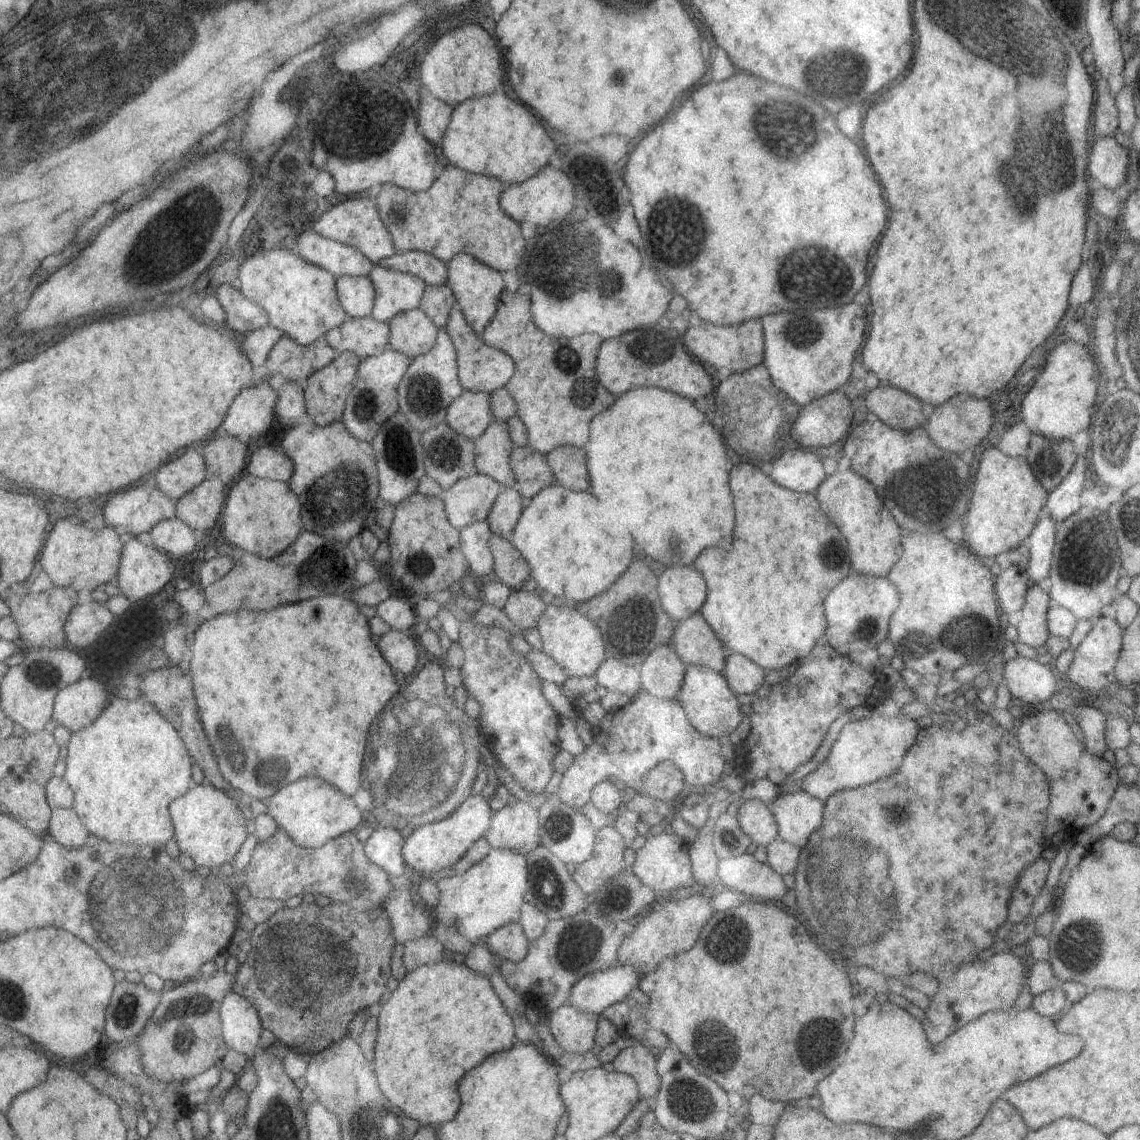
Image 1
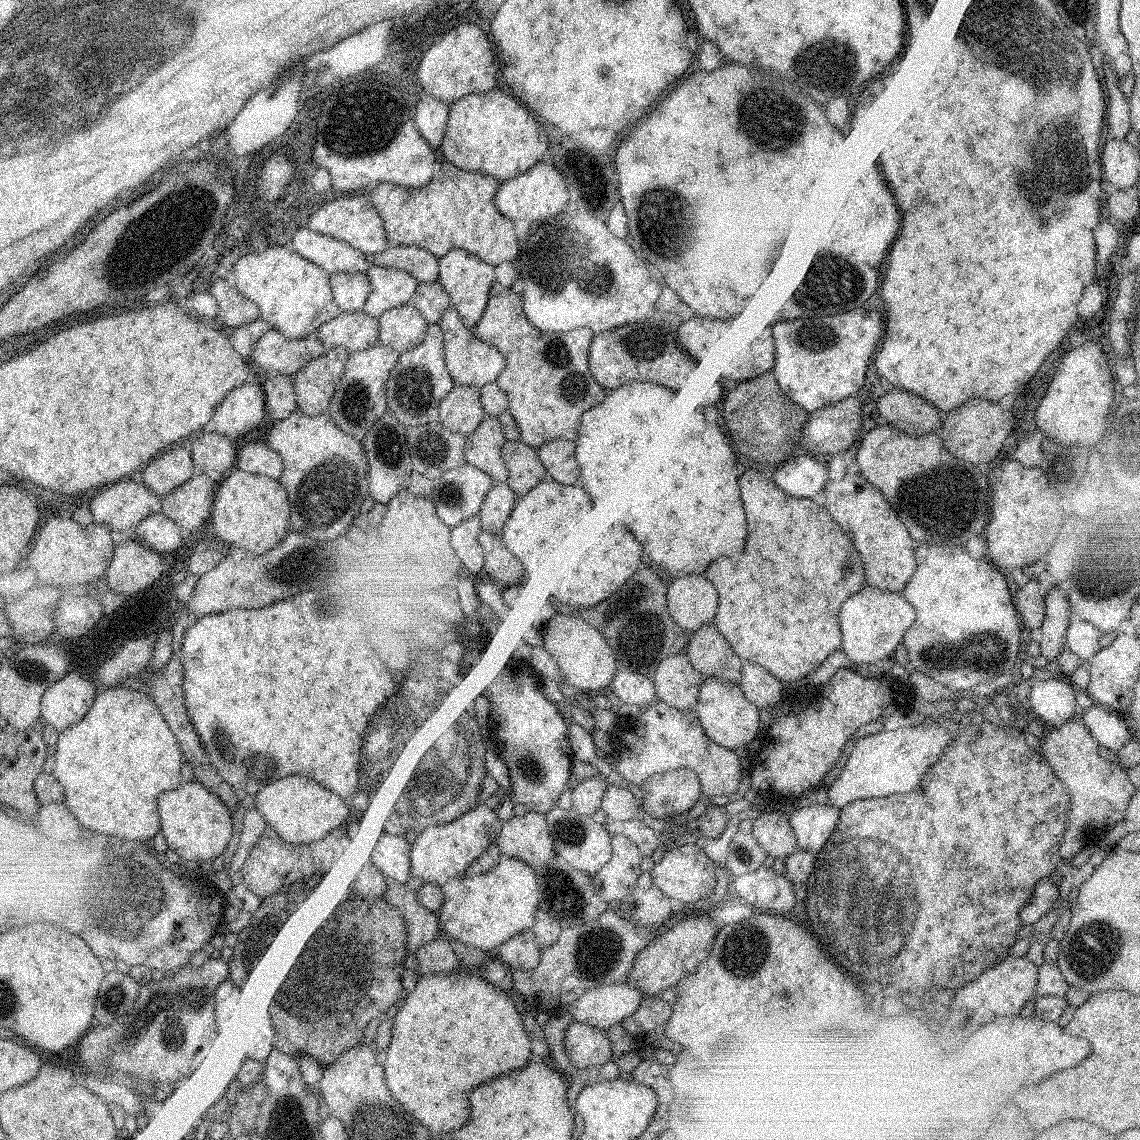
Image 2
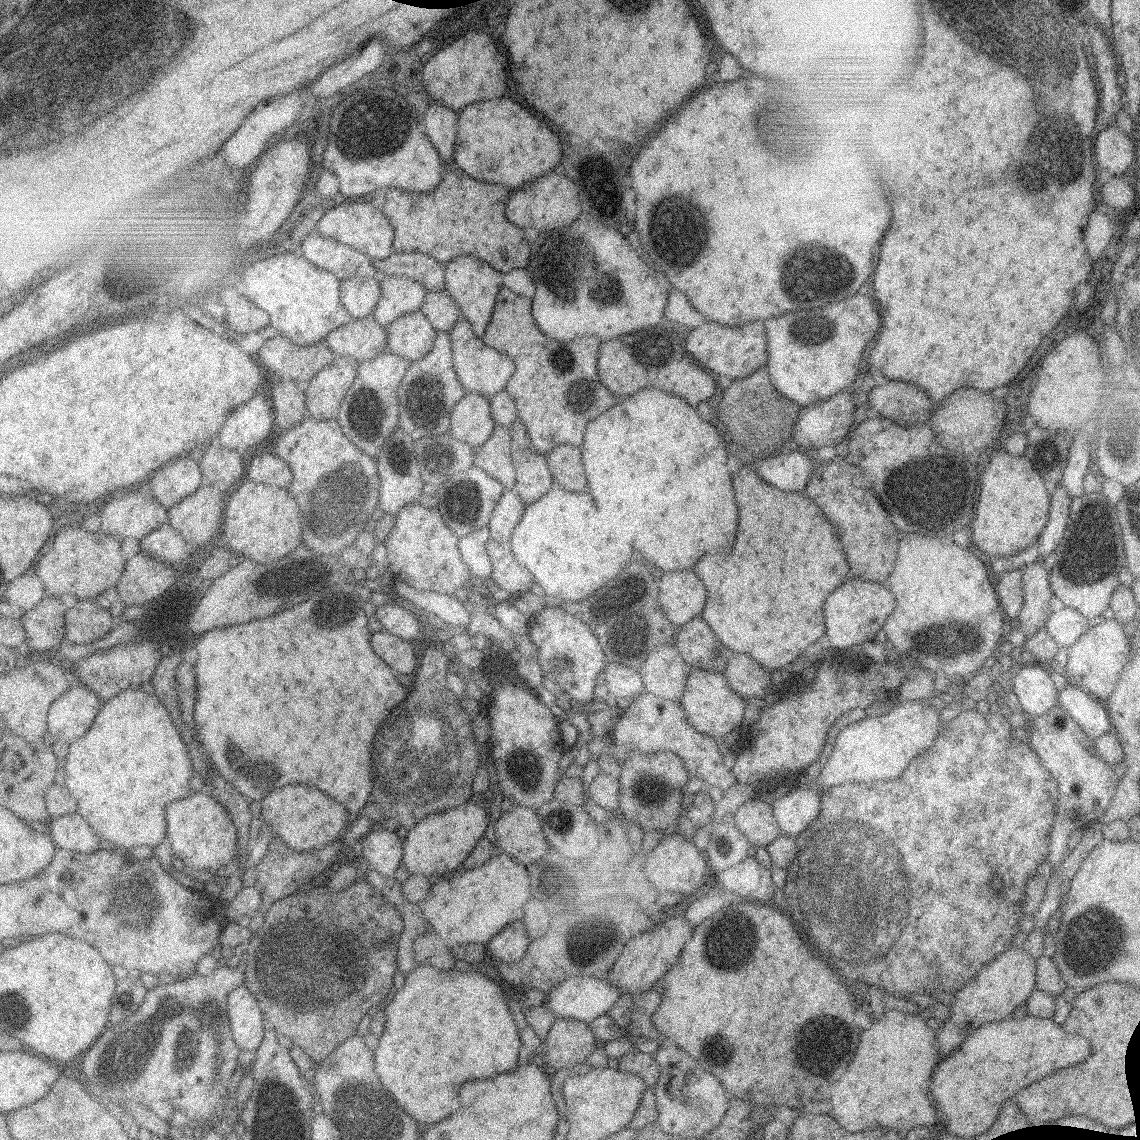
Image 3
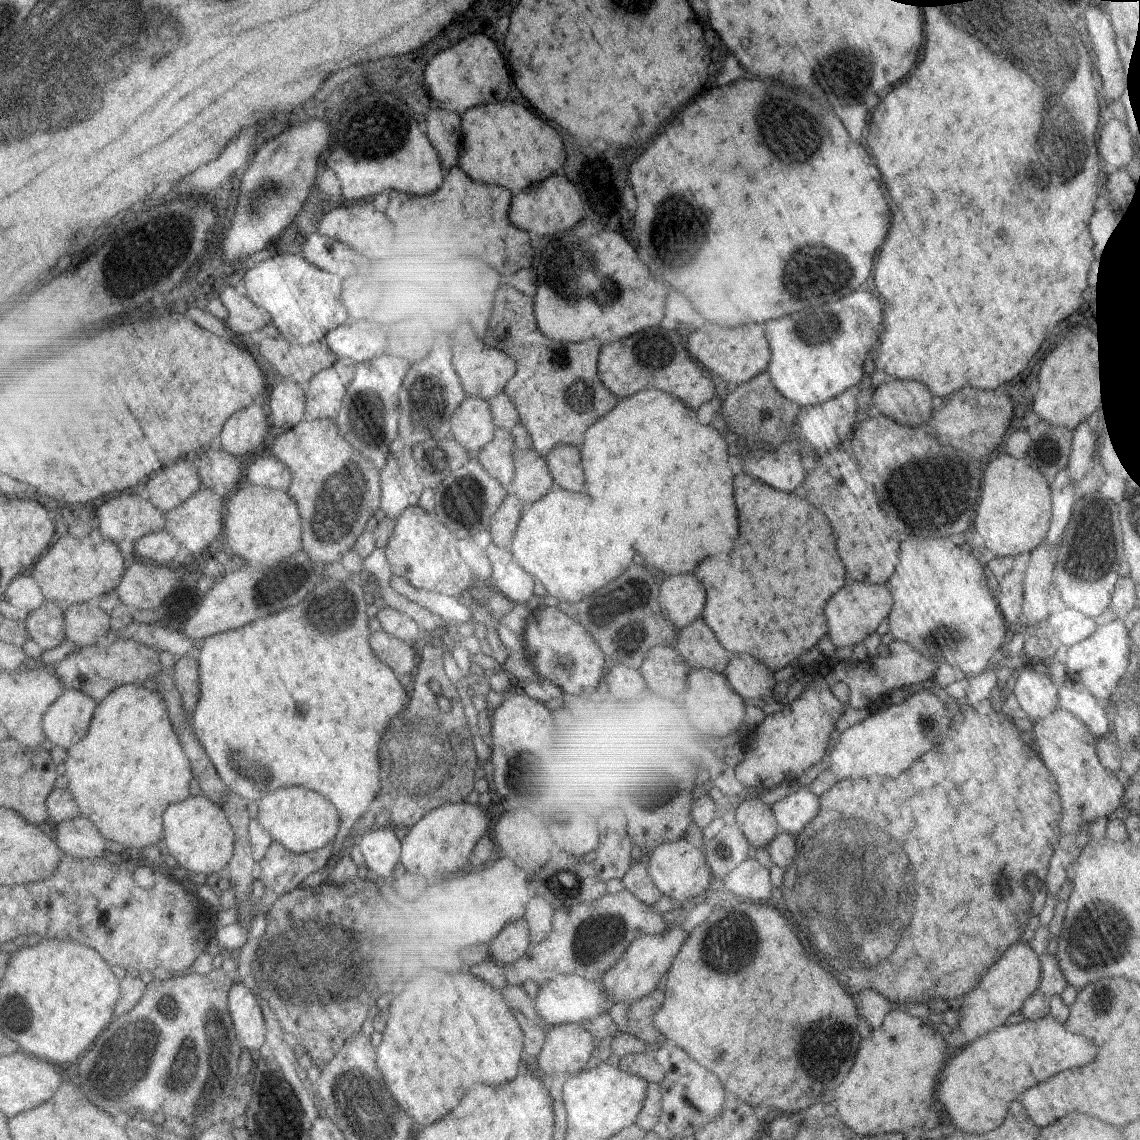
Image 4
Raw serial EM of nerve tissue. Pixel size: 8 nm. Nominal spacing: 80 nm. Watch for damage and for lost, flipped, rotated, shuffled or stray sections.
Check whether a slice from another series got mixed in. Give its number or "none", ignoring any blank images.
none

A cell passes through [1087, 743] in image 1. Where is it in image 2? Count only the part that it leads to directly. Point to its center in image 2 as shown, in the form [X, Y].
[1109, 732]

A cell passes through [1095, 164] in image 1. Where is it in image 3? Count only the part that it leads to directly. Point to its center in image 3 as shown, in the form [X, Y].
[1114, 151]

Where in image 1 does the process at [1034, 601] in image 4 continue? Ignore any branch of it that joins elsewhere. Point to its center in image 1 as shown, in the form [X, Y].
[1032, 632]

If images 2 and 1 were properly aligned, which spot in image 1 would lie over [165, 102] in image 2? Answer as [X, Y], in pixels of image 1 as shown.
[171, 106]

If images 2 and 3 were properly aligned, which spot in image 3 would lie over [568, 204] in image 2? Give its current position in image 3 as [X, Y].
[578, 211]

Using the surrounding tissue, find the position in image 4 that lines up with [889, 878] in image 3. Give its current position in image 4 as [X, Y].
[889, 878]

